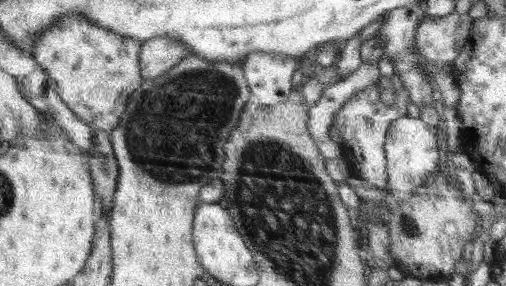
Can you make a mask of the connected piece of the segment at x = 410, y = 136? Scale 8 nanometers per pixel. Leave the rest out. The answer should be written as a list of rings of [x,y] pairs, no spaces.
[[[409,115],[393,120],[387,131],[384,145],[384,156],[387,160],[387,190],[398,203],[413,196],[413,191],[421,187],[432,174],[439,172],[439,150],[437,142],[437,128],[423,122],[420,118]]]

